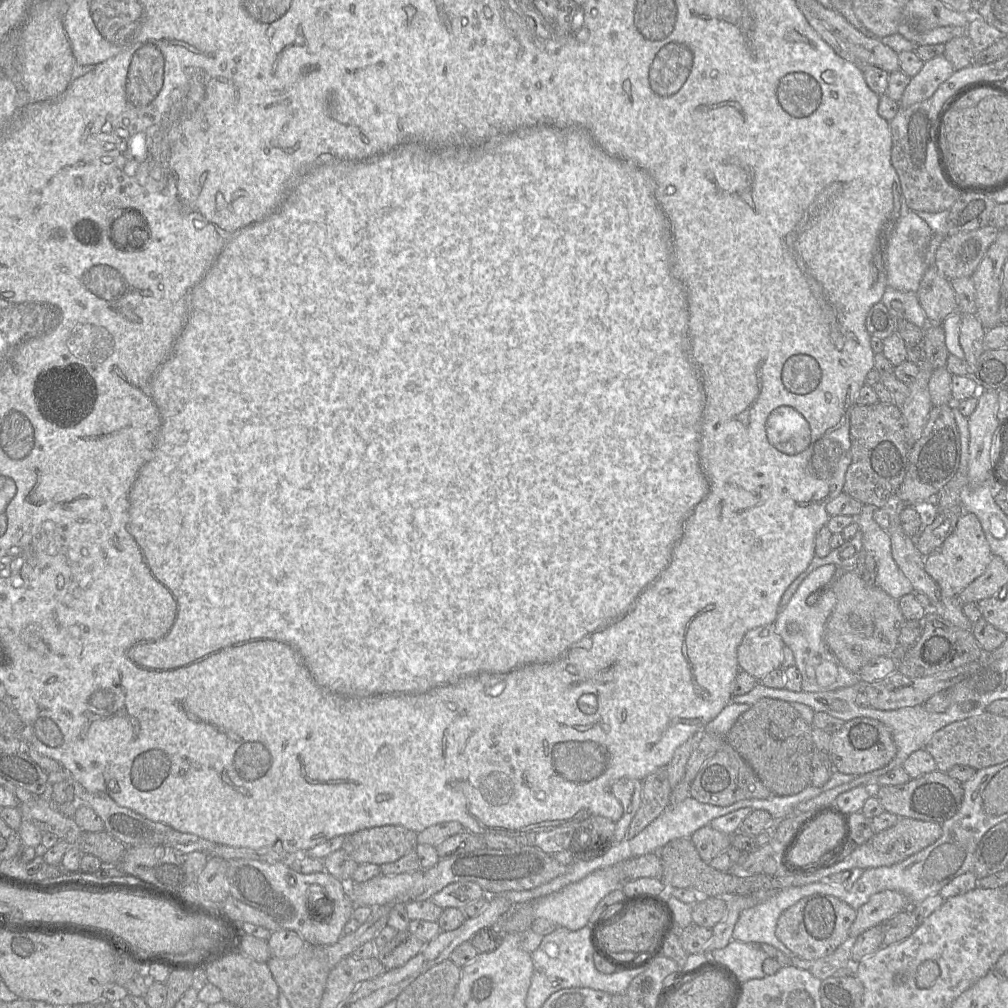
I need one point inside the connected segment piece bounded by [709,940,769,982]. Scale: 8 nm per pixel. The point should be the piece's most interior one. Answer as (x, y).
(745, 959)

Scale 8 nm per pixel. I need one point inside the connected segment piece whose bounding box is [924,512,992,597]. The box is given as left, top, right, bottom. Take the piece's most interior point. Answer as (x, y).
(964, 555)

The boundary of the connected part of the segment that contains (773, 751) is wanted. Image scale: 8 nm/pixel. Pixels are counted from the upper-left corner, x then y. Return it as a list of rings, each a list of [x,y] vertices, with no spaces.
[[[762,698],[758,700],[755,704],[753,704],[748,711],[740,715],[735,722],[735,724],[732,726],[730,731],[725,736],[725,740],[742,756],[742,758],[752,767],[756,775],[759,777],[759,779],[762,781],[762,783],[772,792],[774,795],[779,796],[788,796],[788,795],[794,795],[799,792],[801,792],[803,789],[805,789],[807,786],[811,785],[812,781],[812,765],[811,770],[810,763],[808,766],[808,776],[805,776],[805,743],[806,743],[806,749],[807,744],[813,744],[813,738],[812,738],[812,725],[809,725],[806,723],[806,721],[801,717],[801,715],[797,712],[796,709],[793,708],[790,702],[775,699],[775,698]]]

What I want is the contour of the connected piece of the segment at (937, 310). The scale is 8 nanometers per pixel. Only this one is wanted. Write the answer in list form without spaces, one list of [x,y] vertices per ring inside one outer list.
[[[929,266],[925,271],[917,297],[929,324],[942,324],[958,309],[957,297],[950,280],[941,275],[935,266]]]

